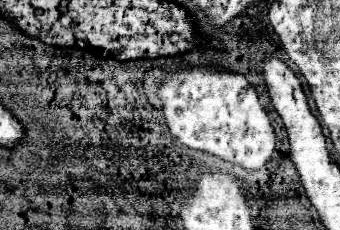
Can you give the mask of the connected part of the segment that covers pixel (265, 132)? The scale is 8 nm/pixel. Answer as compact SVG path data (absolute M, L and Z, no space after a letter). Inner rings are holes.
M214 67L188 69L184 73L178 73L170 79L166 79L158 91L158 97L162 99L164 117L166 117L170 133L186 147L222 157L226 161L242 165L244 169L260 169L272 157L274 143L276 143L274 129L270 125L270 119L268 119L264 107L258 101L256 89L246 81L244 75L218 71Z

